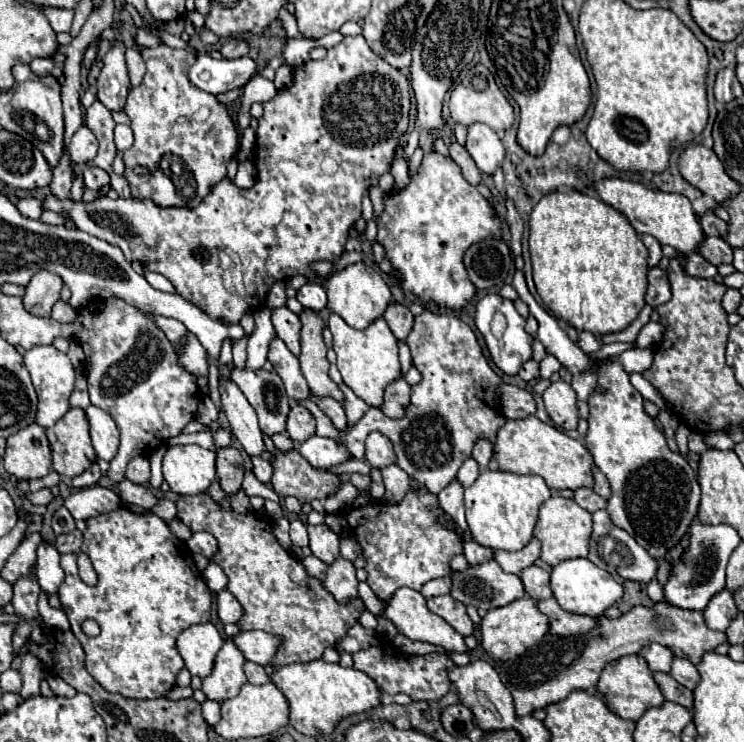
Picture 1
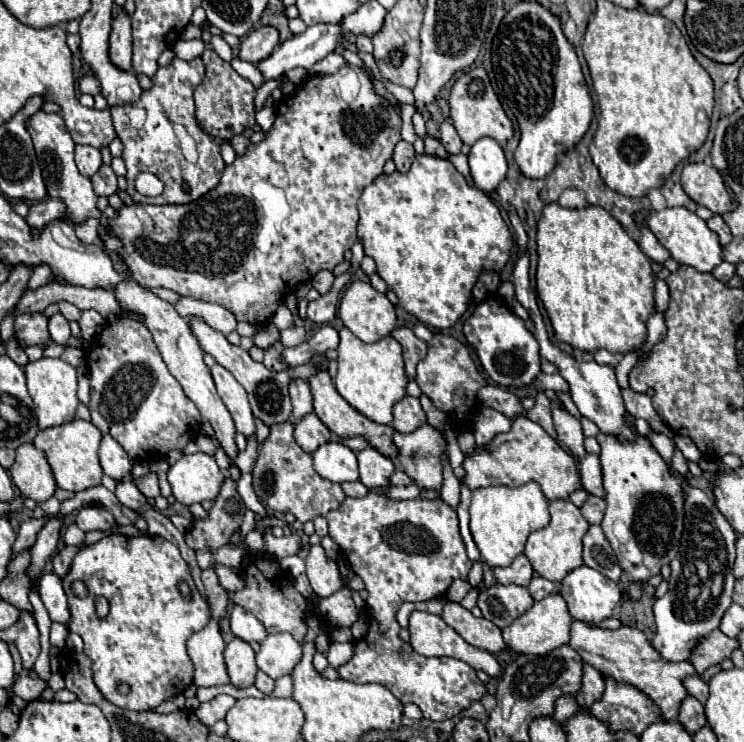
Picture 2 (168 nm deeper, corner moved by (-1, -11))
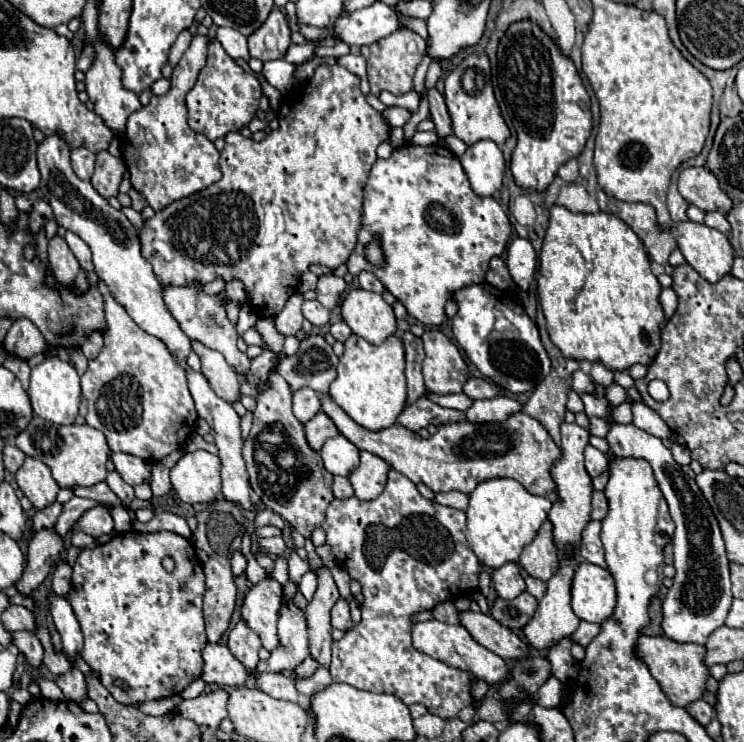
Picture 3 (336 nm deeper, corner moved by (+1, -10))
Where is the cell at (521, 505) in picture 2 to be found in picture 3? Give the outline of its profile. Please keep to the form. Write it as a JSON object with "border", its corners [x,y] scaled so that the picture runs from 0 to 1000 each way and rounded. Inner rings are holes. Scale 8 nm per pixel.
{"border":[[[664,644],[645,650],[640,660],[632,666],[632,682],[626,687],[626,728],[634,744],[645,752],[645,757],[656,765],[672,765],[680,757],[696,757],[699,744],[707,733],[712,733],[726,712],[726,706],[737,698],[737,687],[742,677],[731,668],[715,668],[699,650],[685,644]]]}

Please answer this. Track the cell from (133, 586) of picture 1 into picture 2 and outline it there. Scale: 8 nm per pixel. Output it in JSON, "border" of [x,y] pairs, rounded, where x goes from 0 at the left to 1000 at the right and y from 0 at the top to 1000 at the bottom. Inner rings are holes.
{"border":[[[148,721],[134,726],[132,732],[113,737],[97,756],[97,764],[91,775],[83,778],[86,796],[91,802],[91,821],[94,821],[94,840],[91,850],[105,853],[113,864],[113,880],[124,888],[124,907],[126,920],[140,934],[140,939],[164,956],[175,958],[207,958],[218,945],[231,942],[258,920],[261,899],[250,880],[250,864],[258,853],[269,850],[280,840],[280,815],[269,805],[250,756],[245,753],[237,735],[228,729],[210,724],[210,721],[185,721],[185,724],[169,724],[169,721]],[[108,780],[116,794],[118,805],[108,807],[97,799],[94,788],[97,783]],[[242,786],[253,786],[258,794],[258,805],[250,807],[242,796]],[[142,805],[148,813],[148,826],[142,834],[132,834],[126,823],[126,807]],[[169,920],[175,926],[175,934],[167,937],[159,931],[159,926]]]}

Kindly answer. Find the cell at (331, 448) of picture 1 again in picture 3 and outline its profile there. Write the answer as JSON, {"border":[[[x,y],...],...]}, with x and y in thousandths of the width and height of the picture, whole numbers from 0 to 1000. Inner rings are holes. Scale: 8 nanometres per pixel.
{"border":[[[460,585],[441,590],[430,606],[435,631],[444,639],[454,639],[454,642],[468,642],[481,628],[481,623],[484,623],[481,612],[484,612],[484,606]]]}

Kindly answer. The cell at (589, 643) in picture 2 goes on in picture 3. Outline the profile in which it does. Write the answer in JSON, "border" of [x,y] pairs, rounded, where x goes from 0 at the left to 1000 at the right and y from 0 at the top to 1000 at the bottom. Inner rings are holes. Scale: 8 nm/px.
{"border":[[[863,854],[858,860],[855,879],[858,879],[858,887],[863,887],[871,895],[876,911],[887,919],[890,930],[895,933],[895,938],[901,941],[906,951],[925,951],[944,941],[949,930],[949,916],[954,911],[954,900],[944,892],[944,887],[949,884],[946,871],[930,868],[930,865],[914,868],[895,857],[866,857]]]}

